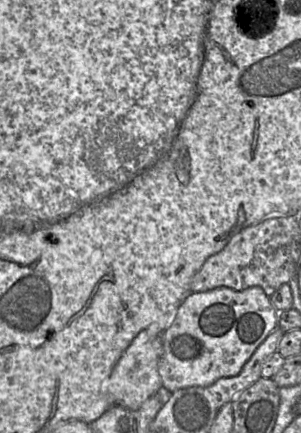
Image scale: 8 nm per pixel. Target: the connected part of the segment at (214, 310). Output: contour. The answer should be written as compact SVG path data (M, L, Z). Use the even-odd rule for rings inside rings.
M219 287L190 293L179 307L172 324L163 332L163 352L159 362L162 389L167 393L188 387L208 387L220 378L235 377L260 344L278 327L278 311L261 287L235 291Z

